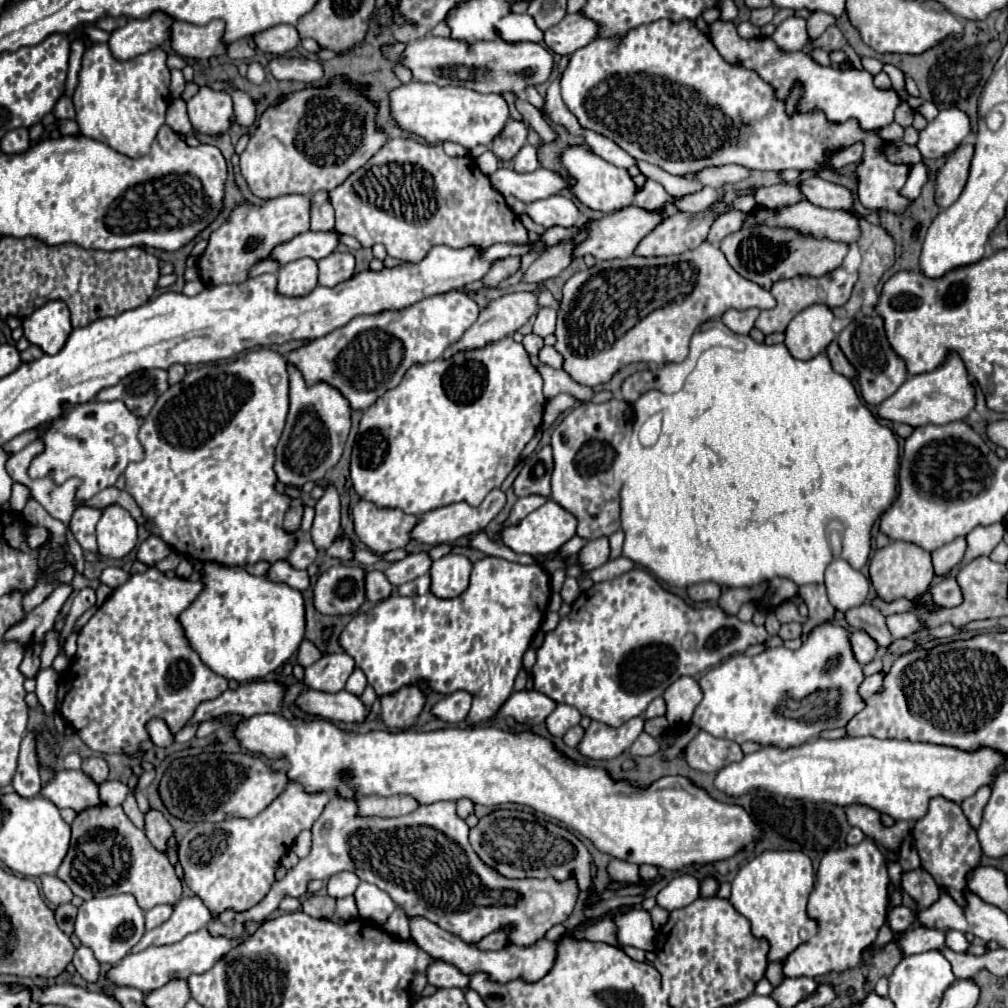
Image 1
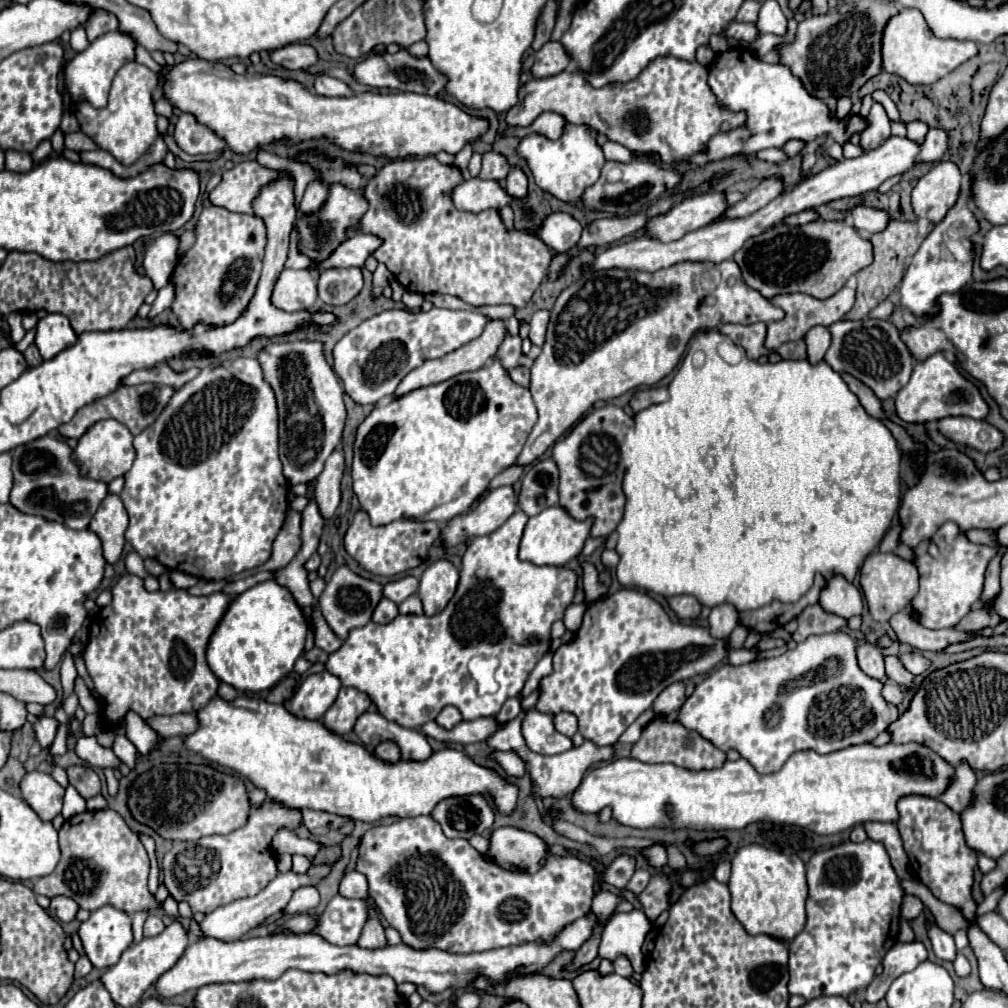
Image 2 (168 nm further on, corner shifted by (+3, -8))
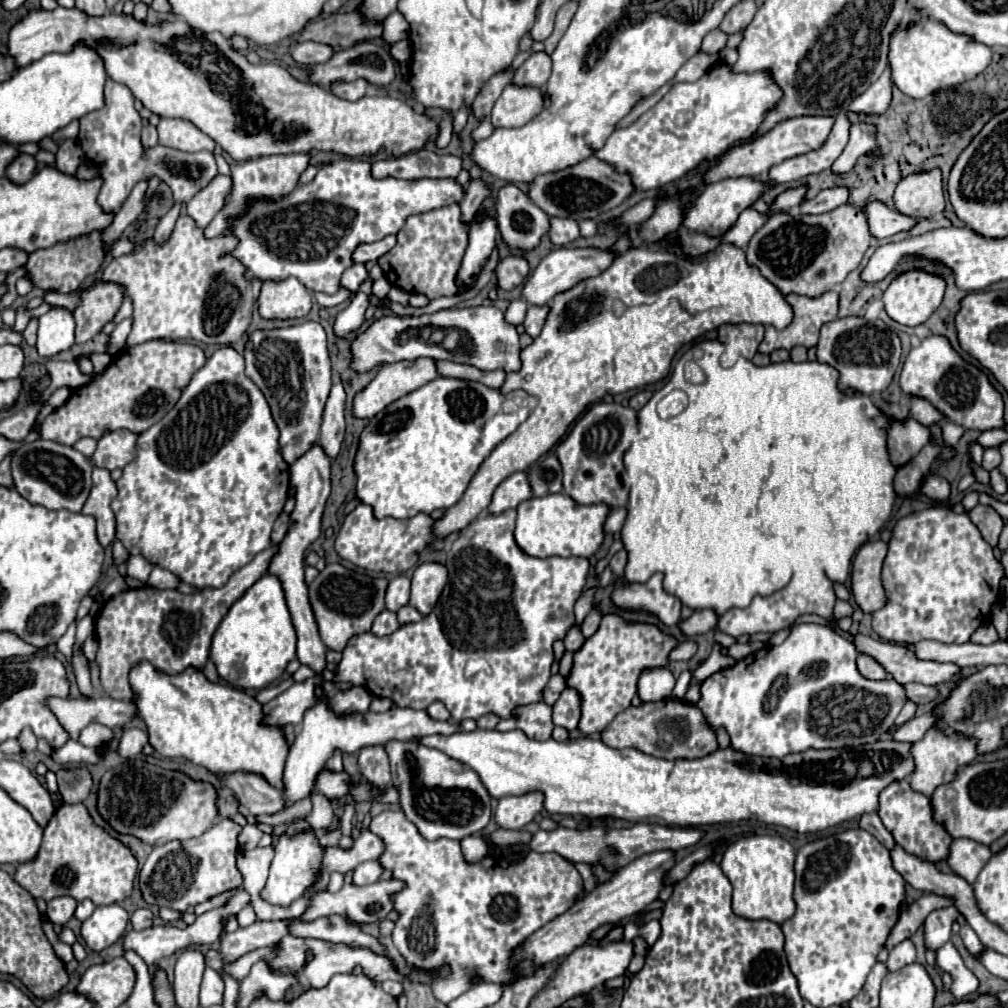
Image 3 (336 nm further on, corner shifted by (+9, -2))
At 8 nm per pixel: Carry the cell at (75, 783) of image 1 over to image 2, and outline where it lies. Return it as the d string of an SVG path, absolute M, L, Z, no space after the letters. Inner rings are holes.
M26 772L18 784L22 800L40 816L40 820L50 822L62 810L64 788L44 772Z

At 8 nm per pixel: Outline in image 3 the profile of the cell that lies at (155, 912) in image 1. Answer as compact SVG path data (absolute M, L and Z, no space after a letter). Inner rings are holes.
M140 908L140 910L136 910L132 914L130 922L132 922L134 930L144 930L144 928L150 928L152 926L152 918L154 918L154 914L148 908Z

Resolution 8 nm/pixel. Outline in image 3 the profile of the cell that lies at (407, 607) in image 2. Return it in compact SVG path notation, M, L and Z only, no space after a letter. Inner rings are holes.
M410 604L402 606L402 610L398 610L398 622L400 622L400 624L416 622L416 620L420 620L420 618L422 618L420 612L418 612L414 606L410 606Z

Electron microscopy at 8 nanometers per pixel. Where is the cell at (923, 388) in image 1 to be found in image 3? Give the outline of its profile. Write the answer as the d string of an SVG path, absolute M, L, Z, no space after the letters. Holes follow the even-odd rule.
M928 336L926 340L922 340L920 346L910 350L910 354L902 366L900 386L902 386L906 396L926 398L950 422L960 424L964 428L990 430L990 428L1002 428L1004 426L1002 396L992 388L992 384L988 382L986 374L980 368L964 362L952 350L950 342L944 336Z

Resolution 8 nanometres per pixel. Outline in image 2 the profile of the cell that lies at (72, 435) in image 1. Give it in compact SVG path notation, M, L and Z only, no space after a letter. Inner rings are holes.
M102 420L100 424L94 424L80 440L78 440L78 446L74 448L74 458L80 462L80 470L86 474L86 476L92 476L92 480L98 480L98 482L112 482L116 476L124 476L134 458L136 458L136 450L132 446L132 434L130 430L116 422L116 420Z

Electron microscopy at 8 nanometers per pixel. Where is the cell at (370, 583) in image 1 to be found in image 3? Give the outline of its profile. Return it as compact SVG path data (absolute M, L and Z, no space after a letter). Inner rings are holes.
M382 610L382 614L378 614L378 618L372 624L372 632L376 636L386 636L386 634L392 634L398 626L400 624L396 620L396 614L390 610Z

